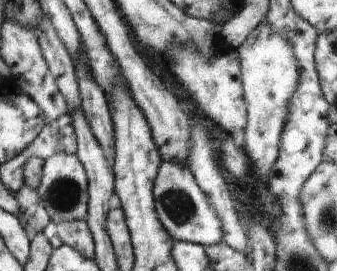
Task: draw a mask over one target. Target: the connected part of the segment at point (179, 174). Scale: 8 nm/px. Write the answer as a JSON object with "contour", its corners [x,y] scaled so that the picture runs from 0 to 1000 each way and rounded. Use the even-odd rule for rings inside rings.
{"contour":[[[481,598],[457,664],[457,745],[469,812],[519,889],[570,893],[599,908],[653,900],[665,878],[659,819],[617,745],[617,723],[593,701],[570,635],[522,598]]]}

